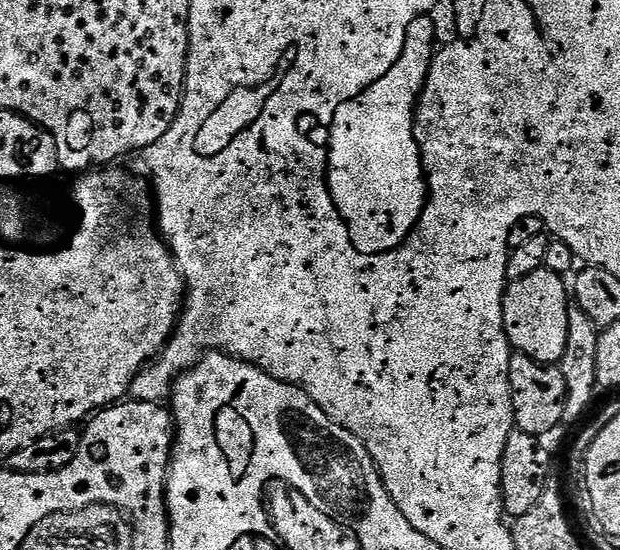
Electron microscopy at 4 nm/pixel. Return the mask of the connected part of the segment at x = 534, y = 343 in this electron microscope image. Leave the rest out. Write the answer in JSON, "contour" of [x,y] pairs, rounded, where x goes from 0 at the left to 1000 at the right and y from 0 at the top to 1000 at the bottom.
{"contour":[[[877,484],[860,491],[860,498],[847,498],[847,505],[823,511],[818,516],[818,533],[811,538],[815,600],[826,635],[831,640],[845,640],[853,651],[874,662],[900,664],[918,622],[924,560],[918,551],[916,518],[913,524],[908,509],[903,496],[887,495]]]}

